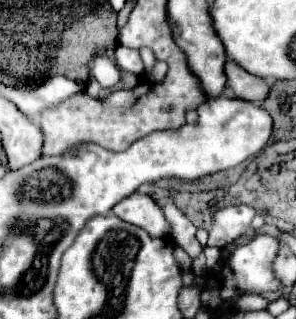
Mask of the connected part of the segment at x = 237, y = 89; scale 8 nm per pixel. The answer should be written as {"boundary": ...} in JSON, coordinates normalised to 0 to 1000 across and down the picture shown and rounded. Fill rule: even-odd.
{"boundary":[[[784,191],[764,197],[764,241],[770,241],[770,273],[811,310],[892,317],[905,304],[912,254],[865,241],[865,235],[845,235],[804,197],[784,197]]]}

